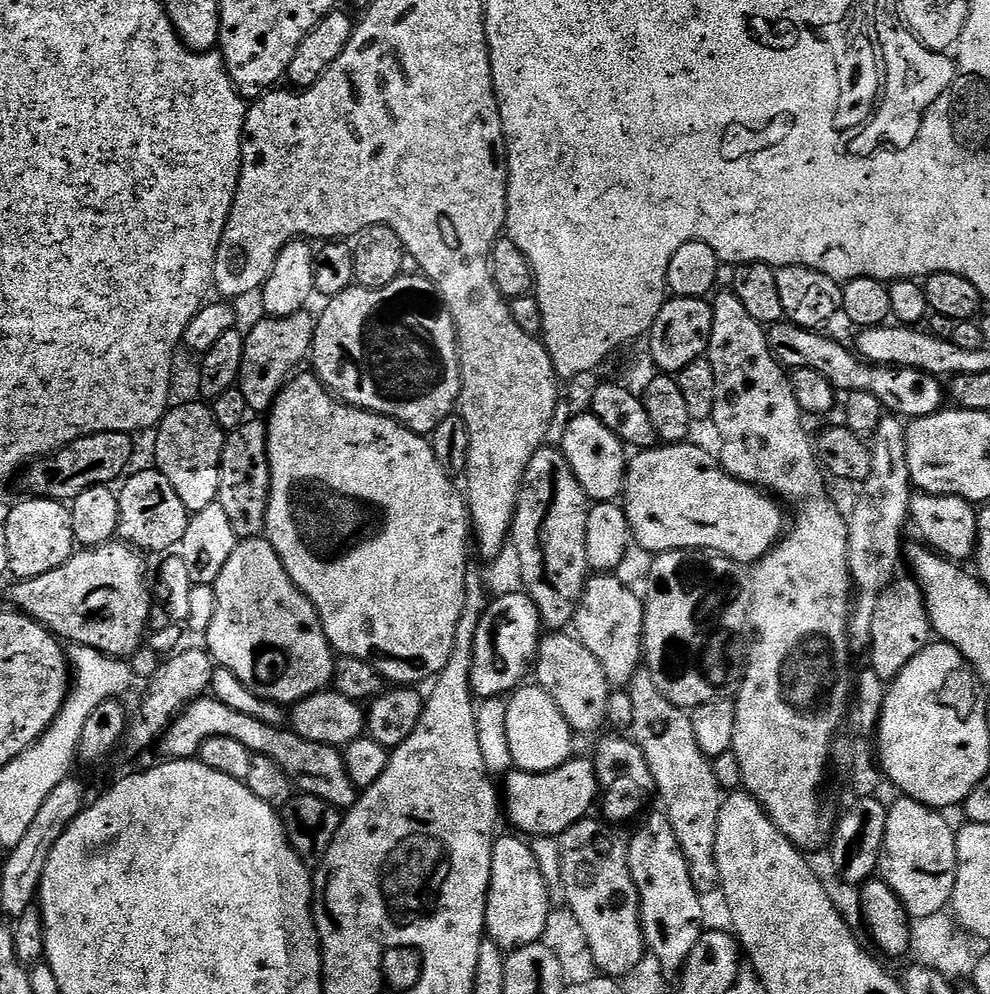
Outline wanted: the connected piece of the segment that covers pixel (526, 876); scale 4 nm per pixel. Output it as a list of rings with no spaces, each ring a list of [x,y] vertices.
[[[511,835],[501,840],[499,837],[492,846],[492,873],[484,919],[487,939],[505,950],[537,943],[543,937],[550,915],[546,882],[532,853],[532,845],[519,835]]]

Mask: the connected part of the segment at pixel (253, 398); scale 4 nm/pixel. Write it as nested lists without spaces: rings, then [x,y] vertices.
[[[305,310],[298,314],[290,314],[286,318],[278,318],[277,316],[260,318],[260,321],[252,329],[247,329],[238,386],[242,390],[242,398],[246,398],[248,407],[253,413],[267,413],[271,409],[272,403],[275,402],[276,395],[284,389],[284,385],[292,379],[294,373],[299,369],[296,367],[303,360],[305,363],[309,359],[312,350],[312,335],[316,332],[316,320],[310,313],[311,311]]]

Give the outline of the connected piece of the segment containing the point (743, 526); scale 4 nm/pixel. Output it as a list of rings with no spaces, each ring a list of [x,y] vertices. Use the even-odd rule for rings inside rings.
[[[692,443],[645,448],[637,451],[633,460],[631,457],[627,461],[622,507],[630,522],[635,547],[645,548],[651,554],[695,548],[702,552],[716,552],[741,566],[755,565],[786,531],[786,516],[784,520],[781,505],[767,491],[733,478],[713,453],[711,456],[706,449]]]

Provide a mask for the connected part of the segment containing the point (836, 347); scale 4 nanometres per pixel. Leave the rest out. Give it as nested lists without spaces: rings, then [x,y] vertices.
[[[781,321],[769,327],[768,345],[775,358],[785,369],[813,368],[834,385],[837,393],[865,392],[874,394],[889,413],[901,418],[917,420],[941,411],[946,404],[946,388],[937,377],[920,368],[897,368],[887,364],[874,364],[857,354],[851,347],[839,344],[832,336],[823,336],[823,331]]]

